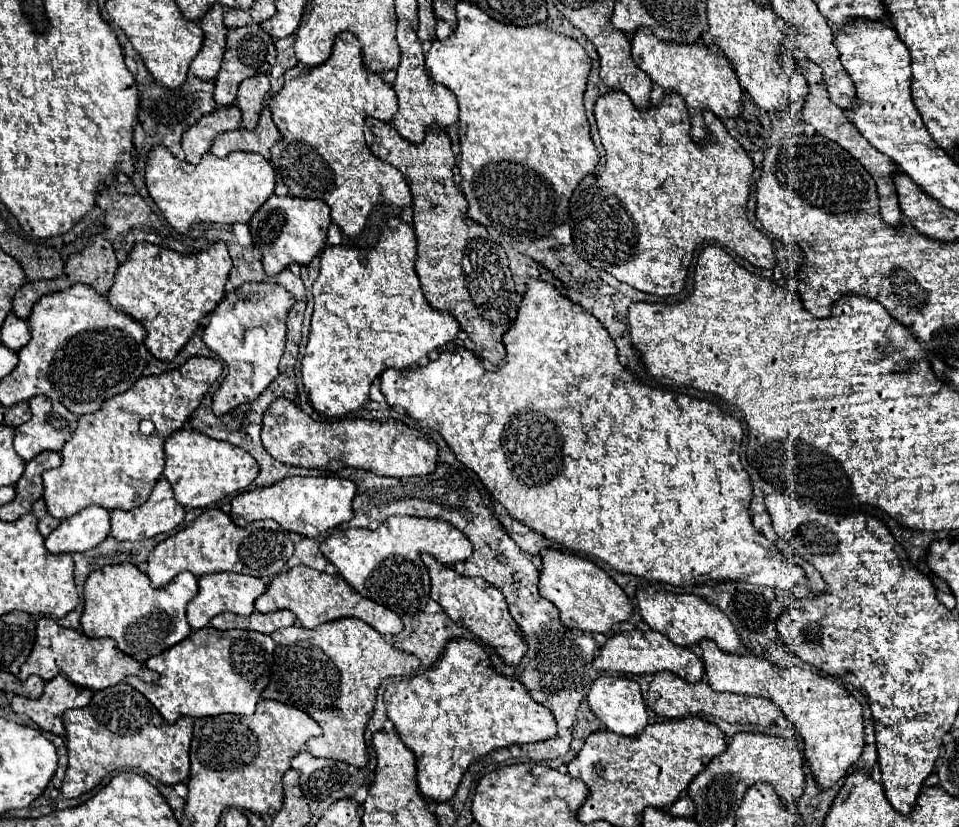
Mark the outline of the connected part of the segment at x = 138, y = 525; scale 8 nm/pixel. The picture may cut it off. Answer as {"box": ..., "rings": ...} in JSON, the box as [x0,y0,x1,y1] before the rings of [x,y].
{"box":[110,477,186,541],"rings":[[[160,477],[158,483],[152,489],[152,495],[148,497],[148,501],[132,511],[110,511],[110,535],[118,541],[140,541],[140,539],[150,539],[158,533],[172,533],[184,519],[186,511],[184,507],[174,499],[172,493],[172,485],[168,483],[166,477]]]}

